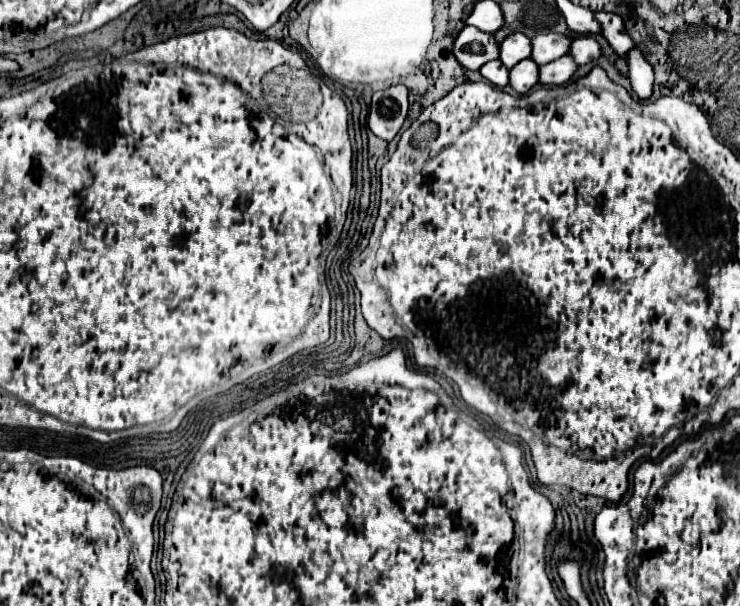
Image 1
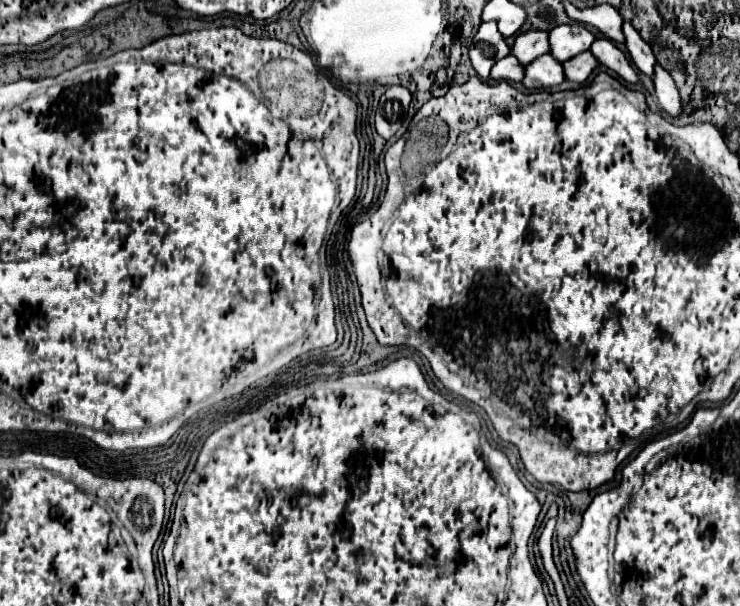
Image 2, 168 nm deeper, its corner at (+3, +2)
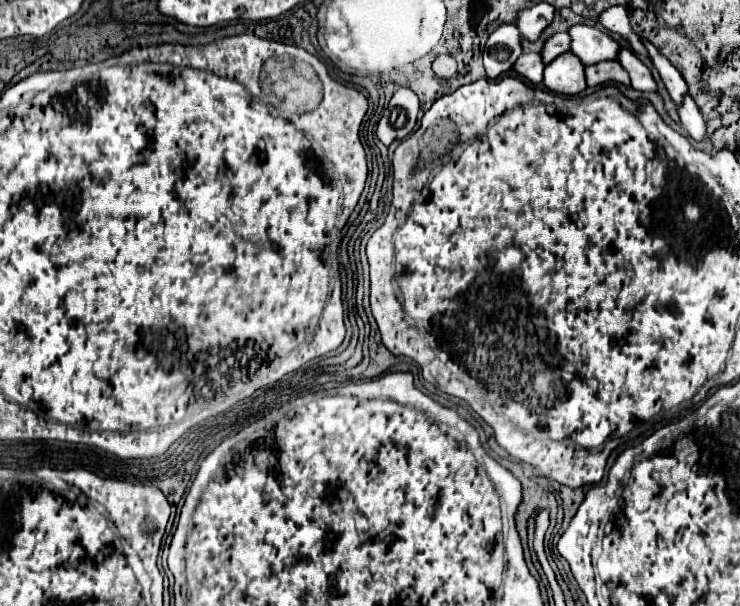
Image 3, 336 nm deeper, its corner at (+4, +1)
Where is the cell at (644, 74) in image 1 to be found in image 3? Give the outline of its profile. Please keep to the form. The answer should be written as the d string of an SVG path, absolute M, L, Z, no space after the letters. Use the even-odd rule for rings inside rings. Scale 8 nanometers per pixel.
M689 94L683 96L683 102L677 104L677 114L681 120L681 126L687 130L687 134L693 140L701 140L707 132L705 132L705 122L697 110L697 104L693 102L693 98Z

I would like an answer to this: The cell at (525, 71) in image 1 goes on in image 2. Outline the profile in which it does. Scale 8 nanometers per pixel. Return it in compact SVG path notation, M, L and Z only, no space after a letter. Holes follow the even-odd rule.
M542 55L526 67L526 77L522 83L526 89L540 91L540 89L560 85L564 79L566 77L564 77L562 63L556 61L552 55Z

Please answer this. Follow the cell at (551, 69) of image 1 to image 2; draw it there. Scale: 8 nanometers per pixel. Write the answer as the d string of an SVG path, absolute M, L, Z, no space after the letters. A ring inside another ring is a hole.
M584 51L572 57L570 61L564 61L566 79L576 81L576 83L584 83L592 75L592 71L598 67L600 67L600 61L596 61L596 57L592 57L590 51Z

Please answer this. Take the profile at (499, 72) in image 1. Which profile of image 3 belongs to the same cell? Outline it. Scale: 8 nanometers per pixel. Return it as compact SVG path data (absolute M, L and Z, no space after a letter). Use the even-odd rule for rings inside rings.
M521 54L513 64L513 70L531 84L541 84L543 80L543 62L539 54Z

